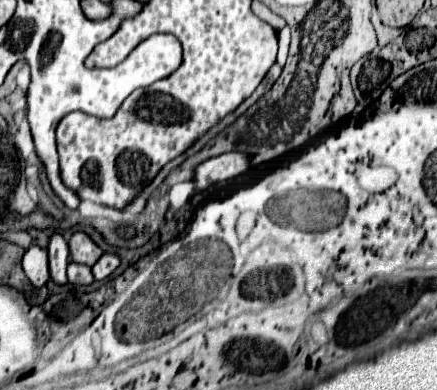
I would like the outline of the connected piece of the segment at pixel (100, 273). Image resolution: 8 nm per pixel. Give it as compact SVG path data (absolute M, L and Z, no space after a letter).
M103 254L103 256L99 258L99 262L93 266L93 276L95 276L95 280L103 282L105 278L109 278L109 276L115 272L117 266L119 266L119 258L117 258L115 254Z

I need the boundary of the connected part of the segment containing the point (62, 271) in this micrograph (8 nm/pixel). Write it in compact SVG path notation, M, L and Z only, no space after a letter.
M53 234L49 242L49 272L51 280L57 286L67 284L67 266L69 266L69 246L61 234Z

